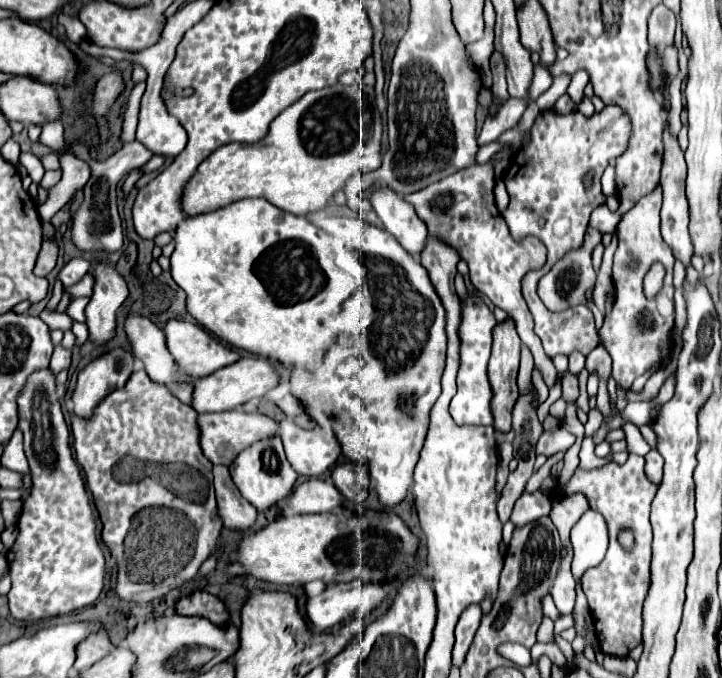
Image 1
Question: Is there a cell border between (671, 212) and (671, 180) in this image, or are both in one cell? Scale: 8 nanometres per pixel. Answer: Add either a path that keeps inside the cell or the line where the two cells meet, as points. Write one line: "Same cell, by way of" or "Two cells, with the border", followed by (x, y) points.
Same cell, by way of (669, 196)

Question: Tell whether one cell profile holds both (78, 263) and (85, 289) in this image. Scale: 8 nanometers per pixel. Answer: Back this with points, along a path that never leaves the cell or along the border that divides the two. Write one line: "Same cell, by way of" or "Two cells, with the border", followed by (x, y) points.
Two cells, with the border (66, 288), (75, 285), (76, 283), (78, 283), (78, 281), (81, 281), (90, 272)

